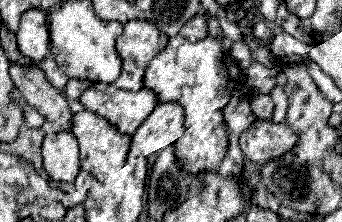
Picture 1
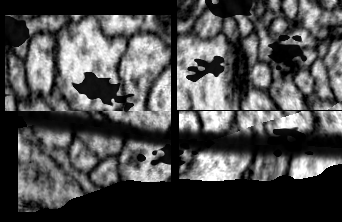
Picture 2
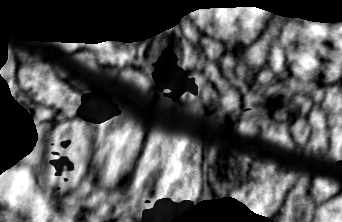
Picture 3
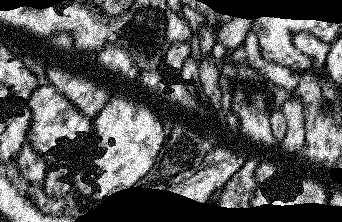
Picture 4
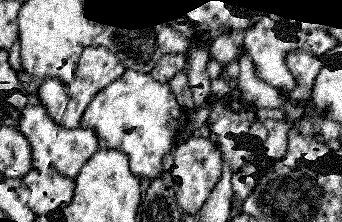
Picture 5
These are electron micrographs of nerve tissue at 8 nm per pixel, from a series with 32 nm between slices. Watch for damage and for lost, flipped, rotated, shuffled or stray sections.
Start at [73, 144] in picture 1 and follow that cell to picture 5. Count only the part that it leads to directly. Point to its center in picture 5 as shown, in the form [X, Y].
[8, 150]

